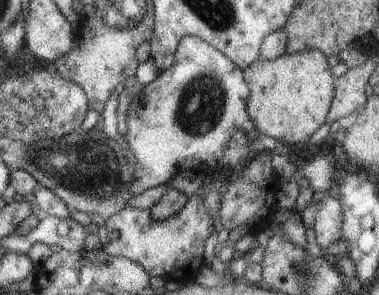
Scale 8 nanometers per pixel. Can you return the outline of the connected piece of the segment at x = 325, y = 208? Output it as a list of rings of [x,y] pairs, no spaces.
[[[325,193],[317,194],[317,211],[313,215],[314,240],[320,248],[331,245],[335,240],[339,241],[339,229],[341,229],[341,205],[339,201]]]

